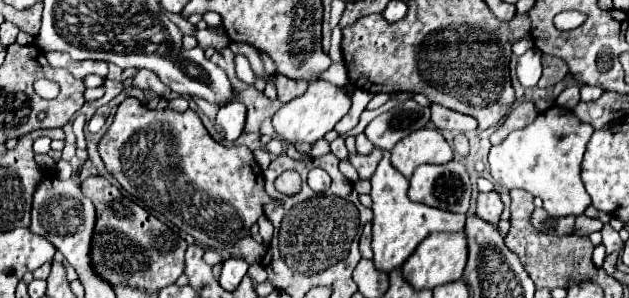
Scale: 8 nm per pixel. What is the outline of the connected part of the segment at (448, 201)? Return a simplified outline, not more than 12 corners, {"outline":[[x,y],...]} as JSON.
{"outline":[[420,165],[408,197],[466,213],[472,185],[464,165]]}

